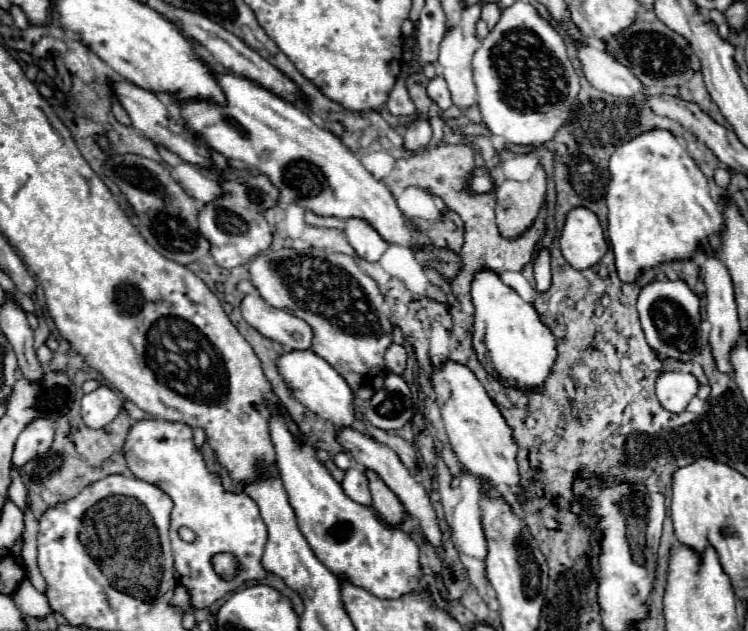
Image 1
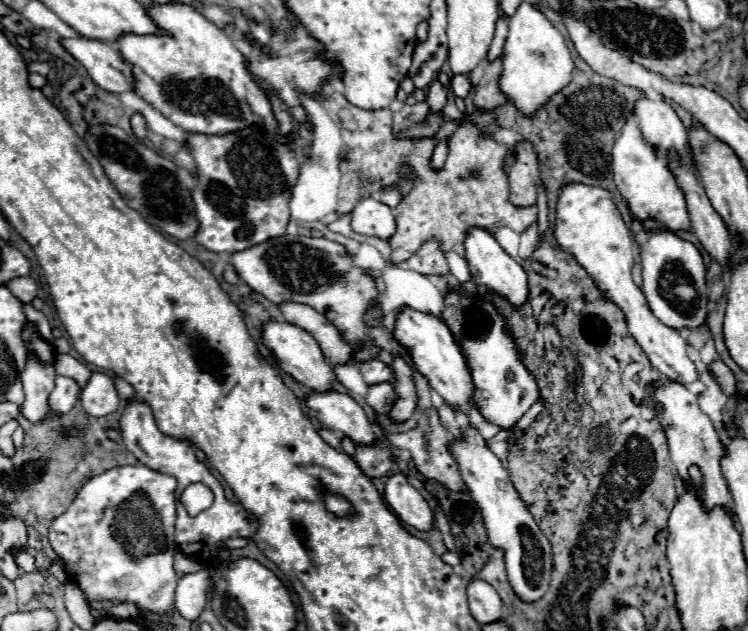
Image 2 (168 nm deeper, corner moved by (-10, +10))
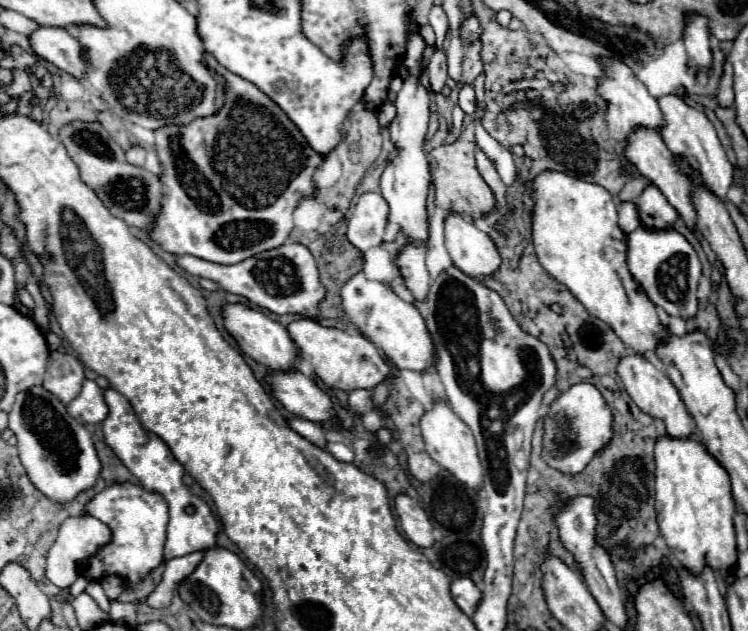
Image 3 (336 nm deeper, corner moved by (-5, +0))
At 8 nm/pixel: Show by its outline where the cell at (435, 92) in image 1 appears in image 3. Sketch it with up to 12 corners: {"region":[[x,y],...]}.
{"region":[[463,86],[459,106],[465,114],[475,114],[477,98],[473,86]]}

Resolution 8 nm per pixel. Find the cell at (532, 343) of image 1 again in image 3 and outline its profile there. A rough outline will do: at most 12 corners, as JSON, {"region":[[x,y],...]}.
{"region":[[447,214],[443,234],[461,272],[499,268],[497,246],[463,214]]}

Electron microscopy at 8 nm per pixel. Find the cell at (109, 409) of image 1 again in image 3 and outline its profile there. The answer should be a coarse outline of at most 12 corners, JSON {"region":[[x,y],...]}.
{"region":[[83,382],[67,412],[81,424],[99,424],[107,416],[103,390]]}

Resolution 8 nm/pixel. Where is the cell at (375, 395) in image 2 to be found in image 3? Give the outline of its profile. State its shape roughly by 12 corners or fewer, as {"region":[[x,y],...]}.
{"region":[[377,412],[365,414],[363,428],[377,432],[381,428],[381,418]]}

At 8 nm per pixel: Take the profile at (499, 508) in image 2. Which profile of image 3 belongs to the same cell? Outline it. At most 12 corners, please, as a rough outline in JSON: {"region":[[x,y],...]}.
{"region":[[445,400],[421,416],[427,454],[471,488],[483,468],[469,426]]}

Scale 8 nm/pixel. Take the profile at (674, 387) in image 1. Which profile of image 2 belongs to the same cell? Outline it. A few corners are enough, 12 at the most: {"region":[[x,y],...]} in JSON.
{"region":[[564,186],[554,236],[624,310],[652,366],[678,384],[696,364],[632,280],[634,242],[598,186]]}

